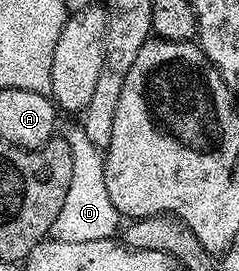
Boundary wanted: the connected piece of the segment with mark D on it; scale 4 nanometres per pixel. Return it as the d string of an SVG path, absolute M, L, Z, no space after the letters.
M80 125L68 128L66 132L63 132L62 137L70 145L70 151L73 154L73 176L61 212L56 216L54 225L49 231L51 238L70 243L113 238L119 230L122 217L114 209L113 201L107 192L101 148L90 141L90 137L86 135L83 126Z

